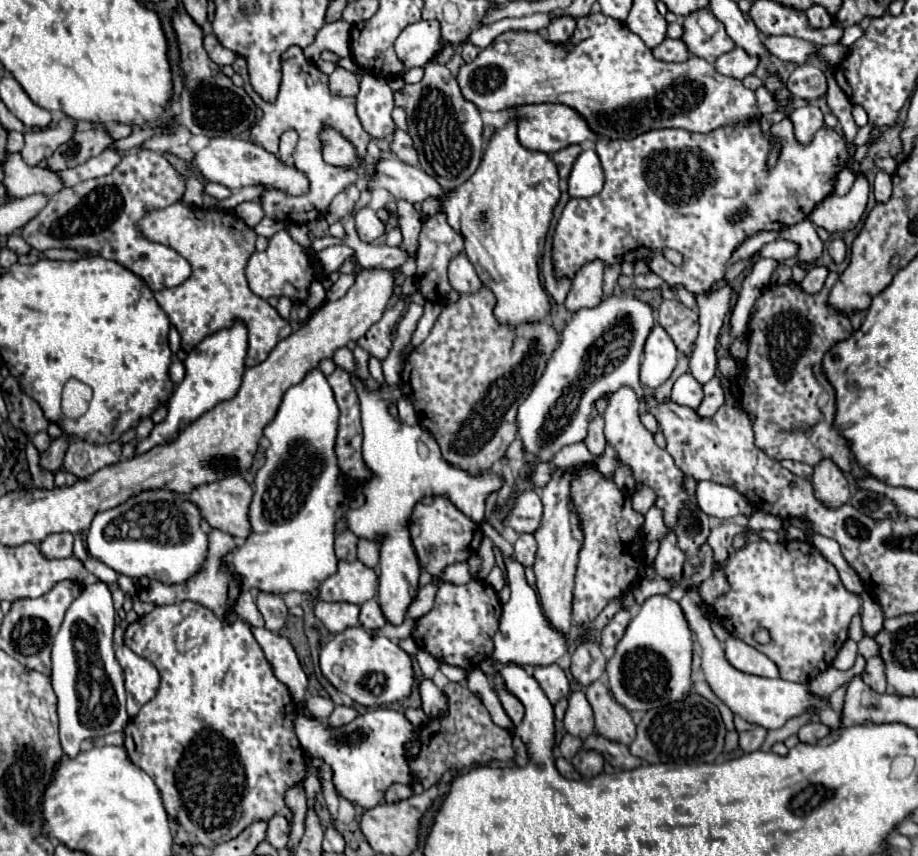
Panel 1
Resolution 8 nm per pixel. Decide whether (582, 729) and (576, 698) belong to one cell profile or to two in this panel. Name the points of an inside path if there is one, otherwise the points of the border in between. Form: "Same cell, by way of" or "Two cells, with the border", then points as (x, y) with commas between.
Same cell, by way of (586, 722)

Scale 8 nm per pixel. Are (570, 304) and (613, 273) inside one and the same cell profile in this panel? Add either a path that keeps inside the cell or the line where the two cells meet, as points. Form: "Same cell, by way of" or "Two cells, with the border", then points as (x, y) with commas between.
Two cells, with the border (605, 268), (602, 289), (603, 292), (606, 294), (606, 297)

